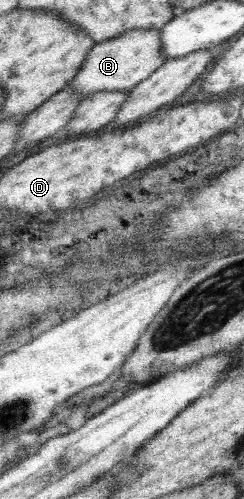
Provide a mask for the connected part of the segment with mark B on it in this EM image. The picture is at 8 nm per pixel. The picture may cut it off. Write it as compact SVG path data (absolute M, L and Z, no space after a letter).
M130 30L118 37L95 44L70 86L82 99L97 91L128 92L150 78L166 61L161 30Z

